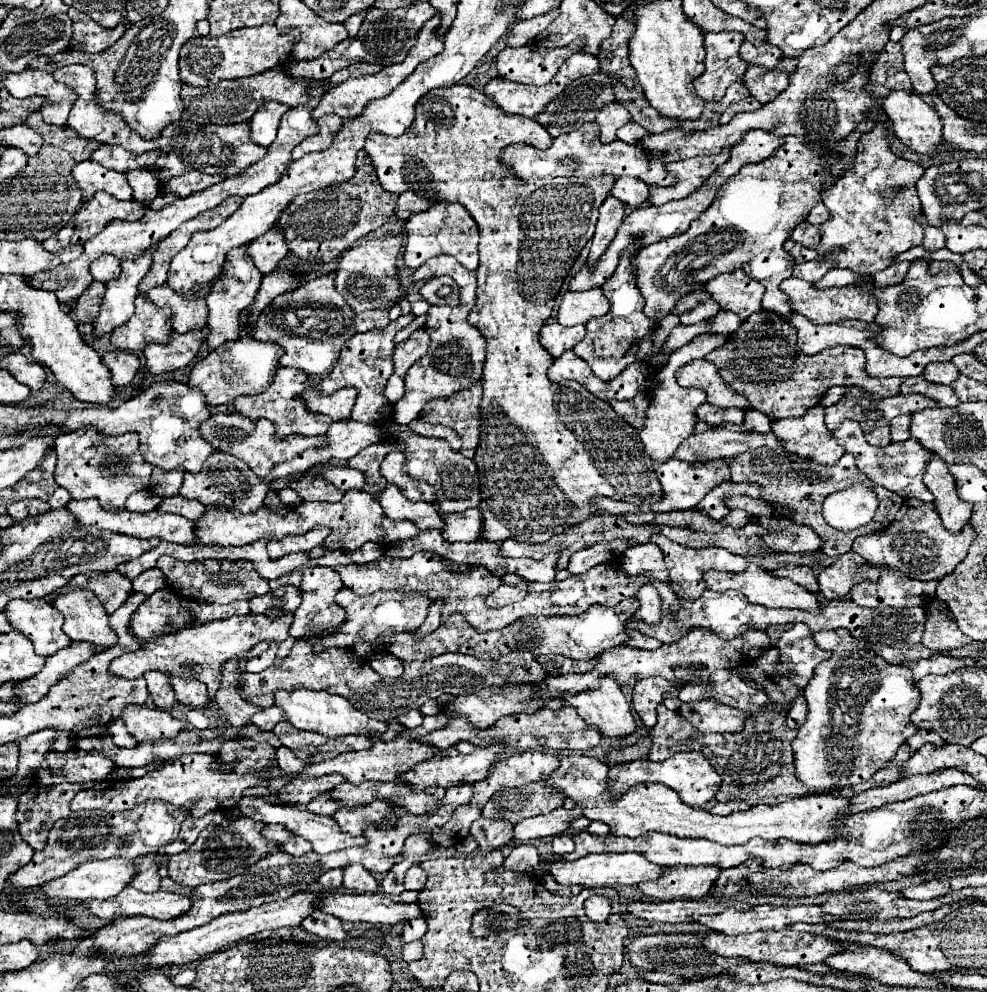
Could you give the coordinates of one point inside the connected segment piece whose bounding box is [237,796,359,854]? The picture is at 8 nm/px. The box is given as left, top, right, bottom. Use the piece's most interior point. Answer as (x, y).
(323, 833)

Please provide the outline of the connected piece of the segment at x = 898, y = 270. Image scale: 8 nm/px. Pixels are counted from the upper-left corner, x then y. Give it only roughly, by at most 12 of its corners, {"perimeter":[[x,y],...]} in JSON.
{"perimeter":[[895,262],[877,272],[875,286],[899,284],[907,276],[911,262]]}

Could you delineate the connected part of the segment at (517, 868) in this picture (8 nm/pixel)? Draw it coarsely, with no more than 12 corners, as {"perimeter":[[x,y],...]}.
{"perimeter":[[531,844],[511,850],[503,866],[517,874],[543,876]]}

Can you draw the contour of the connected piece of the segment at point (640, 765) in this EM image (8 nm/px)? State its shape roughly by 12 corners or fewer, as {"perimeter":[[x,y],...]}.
{"perimeter":[[697,752],[665,762],[615,764],[607,790],[623,796],[635,784],[673,788],[691,808],[705,808],[721,778]]}

